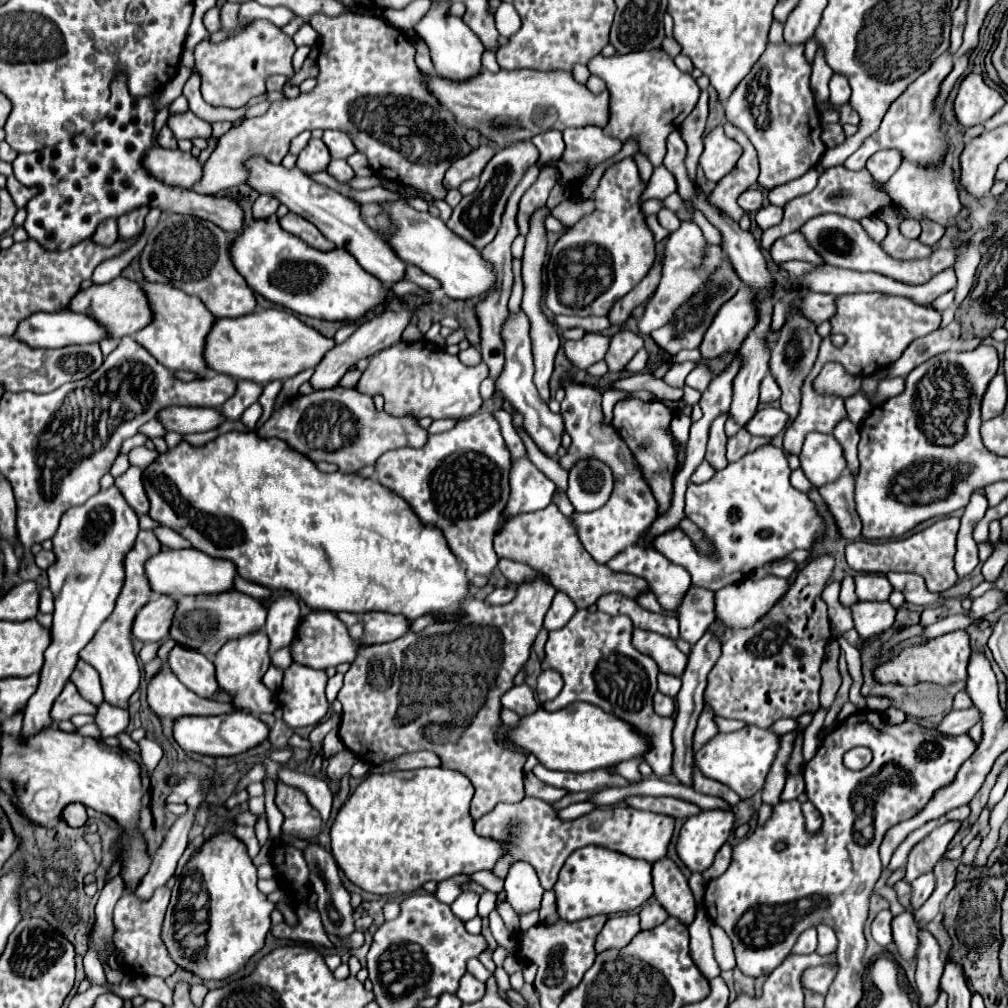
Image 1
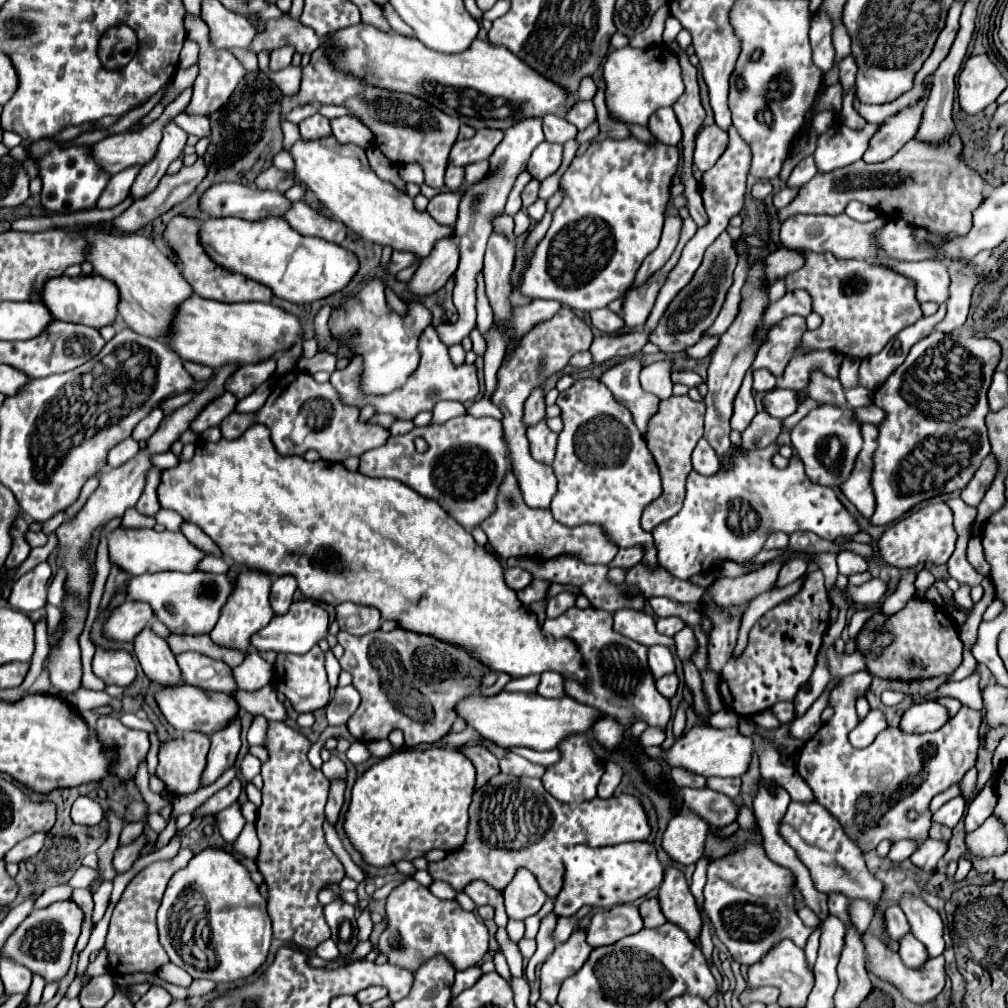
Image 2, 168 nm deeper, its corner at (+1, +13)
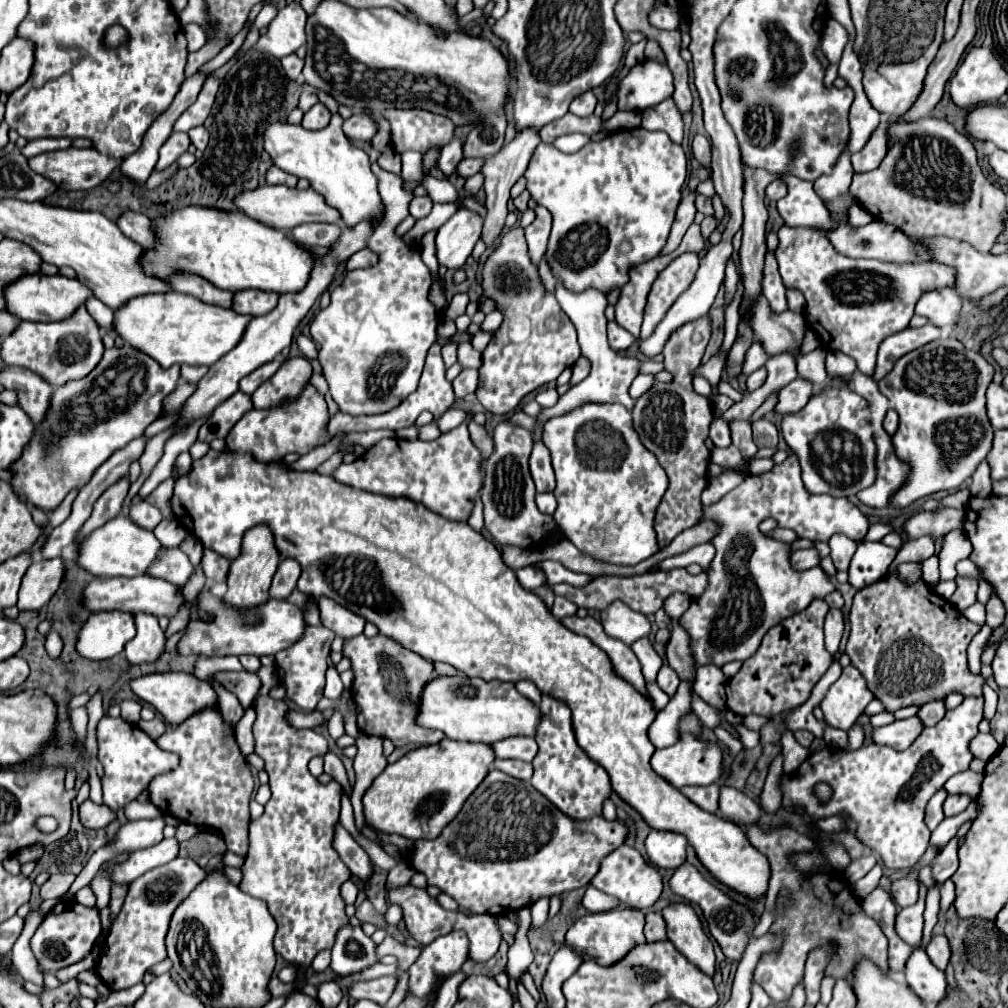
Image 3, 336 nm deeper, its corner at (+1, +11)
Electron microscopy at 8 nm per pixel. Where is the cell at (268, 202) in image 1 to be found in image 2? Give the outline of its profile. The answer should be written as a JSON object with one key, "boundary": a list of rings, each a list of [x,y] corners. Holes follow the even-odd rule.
{"boundary":[[[268,167],[256,177],[256,185],[260,189],[270,189],[270,191],[288,191],[294,185],[294,173],[292,171],[280,171],[276,167]]]}

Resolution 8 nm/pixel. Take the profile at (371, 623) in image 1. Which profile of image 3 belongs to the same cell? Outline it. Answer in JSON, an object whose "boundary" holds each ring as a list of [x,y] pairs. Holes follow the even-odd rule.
{"boundary":[[[322,597],[318,601],[318,607],[320,607],[322,625],[326,629],[334,631],[336,635],[348,639],[348,637],[356,637],[356,635],[360,635],[364,631],[366,621],[362,617],[358,617],[356,613],[352,613],[350,609],[342,607],[340,603]]]}

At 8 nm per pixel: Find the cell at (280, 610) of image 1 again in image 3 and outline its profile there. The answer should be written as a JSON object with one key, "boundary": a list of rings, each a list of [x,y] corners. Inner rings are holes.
{"boundary":[[[292,559],[280,561],[274,581],[272,581],[272,587],[270,587],[270,597],[286,599],[296,589],[298,577],[300,577],[300,565],[296,561],[292,561]]]}

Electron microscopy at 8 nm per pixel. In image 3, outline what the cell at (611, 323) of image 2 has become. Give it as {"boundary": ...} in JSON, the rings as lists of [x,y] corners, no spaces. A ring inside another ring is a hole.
{"boundary":[[[616,321],[608,323],[608,343],[614,351],[628,349],[634,343],[634,335],[628,333],[624,327],[620,327]]]}

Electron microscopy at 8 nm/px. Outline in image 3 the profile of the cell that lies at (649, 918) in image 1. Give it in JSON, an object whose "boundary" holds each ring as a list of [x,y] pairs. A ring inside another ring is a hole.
{"boundary":[[[648,911],[646,913],[646,927],[644,927],[646,941],[662,941],[666,939],[666,923],[660,913]]]}

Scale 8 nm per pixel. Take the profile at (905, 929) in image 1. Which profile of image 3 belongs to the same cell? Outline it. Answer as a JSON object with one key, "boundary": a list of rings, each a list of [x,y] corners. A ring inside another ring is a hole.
{"boundary":[[[914,947],[912,955],[906,961],[904,975],[914,993],[926,1003],[936,1005],[946,997],[946,975],[936,969],[922,947]]]}

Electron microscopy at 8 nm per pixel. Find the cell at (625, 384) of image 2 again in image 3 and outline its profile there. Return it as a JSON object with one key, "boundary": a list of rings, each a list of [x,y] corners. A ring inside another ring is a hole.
{"boundary":[[[560,283],[556,285],[556,299],[560,303],[560,307],[564,309],[564,313],[572,319],[576,331],[578,331],[578,343],[582,347],[582,355],[590,359],[592,363],[592,373],[582,381],[578,383],[576,387],[572,387],[568,393],[564,393],[558,403],[550,409],[544,409],[540,415],[538,415],[538,431],[536,431],[536,439],[540,439],[542,435],[542,425],[554,417],[554,415],[562,415],[562,413],[568,413],[568,409],[574,409],[574,407],[580,407],[582,403],[620,403],[624,405],[626,409],[630,409],[634,405],[634,399],[628,395],[628,389],[632,385],[632,381],[636,379],[638,371],[640,371],[640,361],[636,357],[624,357],[624,355],[618,355],[616,351],[610,349],[608,345],[608,339],[606,339],[606,317],[604,317],[604,309],[606,309],[606,297],[604,293],[596,291],[596,289],[586,289],[584,293],[570,293],[568,289],[564,289]]]}

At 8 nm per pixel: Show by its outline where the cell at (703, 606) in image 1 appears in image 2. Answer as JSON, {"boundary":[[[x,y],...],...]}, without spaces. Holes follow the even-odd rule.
{"boundary":[[[664,617],[664,619],[658,619],[658,631],[668,635],[668,637],[674,637],[680,627],[684,627],[684,621],[680,617]]]}

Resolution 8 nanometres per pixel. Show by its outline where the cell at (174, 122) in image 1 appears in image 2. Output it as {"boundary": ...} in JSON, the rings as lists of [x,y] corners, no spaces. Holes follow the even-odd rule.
{"boundary":[[[180,113],[180,115],[176,115],[174,123],[176,123],[178,127],[182,127],[186,133],[196,135],[198,139],[210,135],[210,121],[208,121],[208,117],[200,117],[200,115],[184,115],[184,113]]]}

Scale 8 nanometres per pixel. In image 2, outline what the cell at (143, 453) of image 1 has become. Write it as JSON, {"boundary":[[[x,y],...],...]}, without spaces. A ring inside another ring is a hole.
{"boundary":[[[171,451],[152,455],[151,461],[155,467],[161,470],[174,468],[179,463],[178,457]]]}

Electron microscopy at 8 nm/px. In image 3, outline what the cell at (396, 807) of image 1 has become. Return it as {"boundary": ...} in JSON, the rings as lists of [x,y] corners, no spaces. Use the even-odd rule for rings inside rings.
{"boundary":[[[442,739],[436,745],[428,745],[406,753],[396,763],[388,765],[362,797],[366,825],[388,833],[402,835],[406,839],[436,839],[440,831],[456,813],[460,813],[464,801],[488,775],[494,753],[490,745],[466,743]]]}

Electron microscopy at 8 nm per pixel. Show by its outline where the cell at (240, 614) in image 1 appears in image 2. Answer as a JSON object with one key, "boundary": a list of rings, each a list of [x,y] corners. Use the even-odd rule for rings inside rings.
{"boundary":[[[166,571],[166,573],[130,577],[128,587],[126,587],[126,595],[132,601],[148,603],[154,611],[154,617],[162,621],[174,635],[210,633],[230,593],[232,593],[232,583],[226,575],[200,573],[200,571],[192,571],[192,573]]]}

